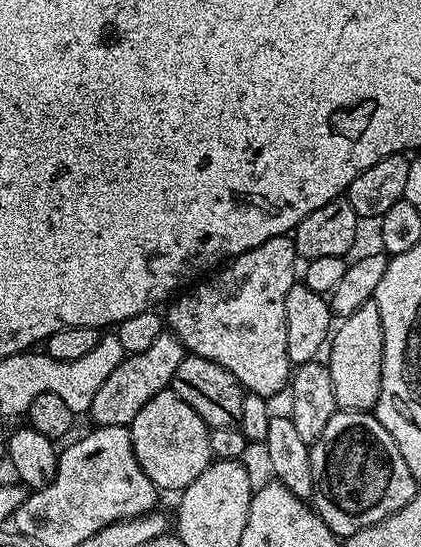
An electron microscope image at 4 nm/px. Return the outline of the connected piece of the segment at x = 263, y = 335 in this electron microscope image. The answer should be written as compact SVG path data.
M287 235L273 237L235 256L222 269L216 270L212 279L204 278L200 287L195 287L192 291L184 290L184 295L180 294L170 304L172 307L165 312L165 323L170 334L174 335L190 354L213 361L233 373L233 377L237 377L240 385L250 394L272 397L271 395L277 394L282 387L284 390L288 386L293 370L285 341L285 297L291 286L297 282L295 263L297 264L295 241Z

